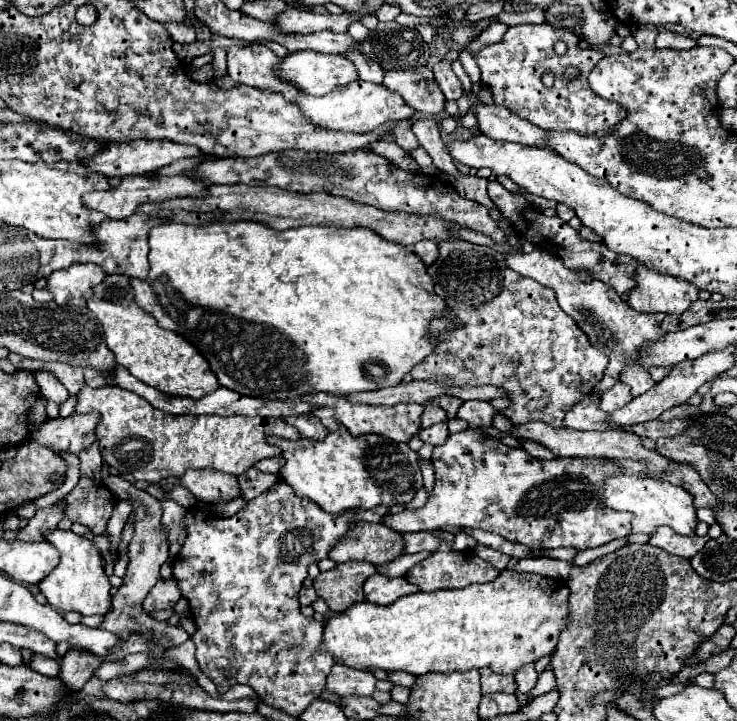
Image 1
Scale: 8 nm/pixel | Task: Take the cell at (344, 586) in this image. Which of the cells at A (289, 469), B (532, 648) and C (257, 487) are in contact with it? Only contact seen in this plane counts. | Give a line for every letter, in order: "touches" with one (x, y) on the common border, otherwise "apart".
A: apart
B: touches (348, 607)
C: apart

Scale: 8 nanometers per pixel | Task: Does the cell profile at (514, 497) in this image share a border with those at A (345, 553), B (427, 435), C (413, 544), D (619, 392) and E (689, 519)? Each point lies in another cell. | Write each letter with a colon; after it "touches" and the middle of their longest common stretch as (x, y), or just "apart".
A: touches (390, 527)
B: touches (442, 443)
C: touches (422, 530)
D: apart
E: touches (612, 507)

